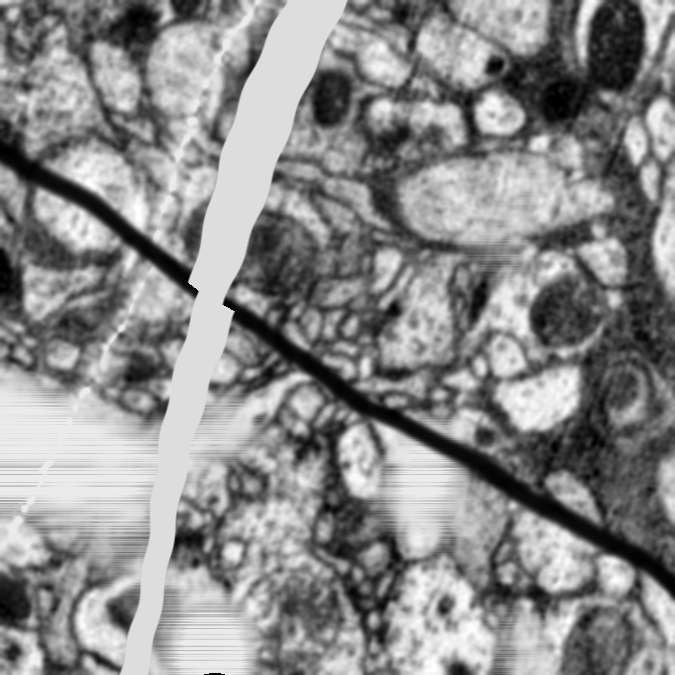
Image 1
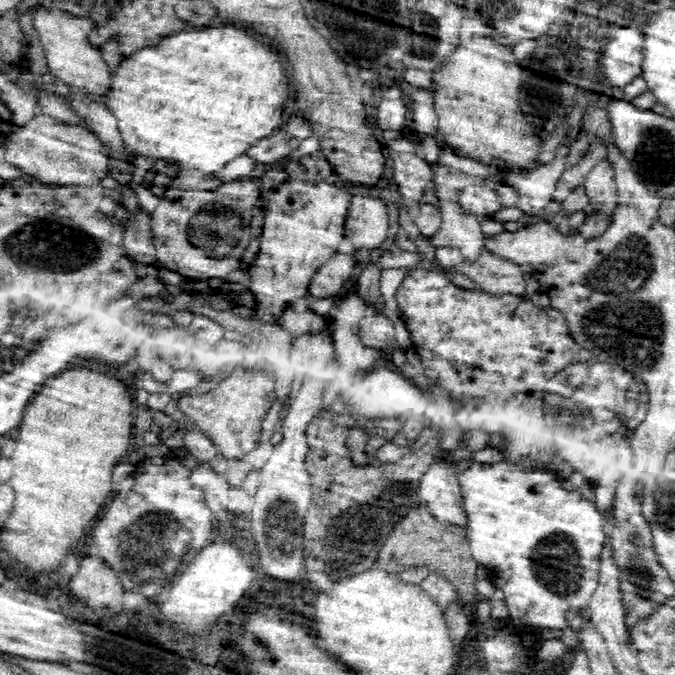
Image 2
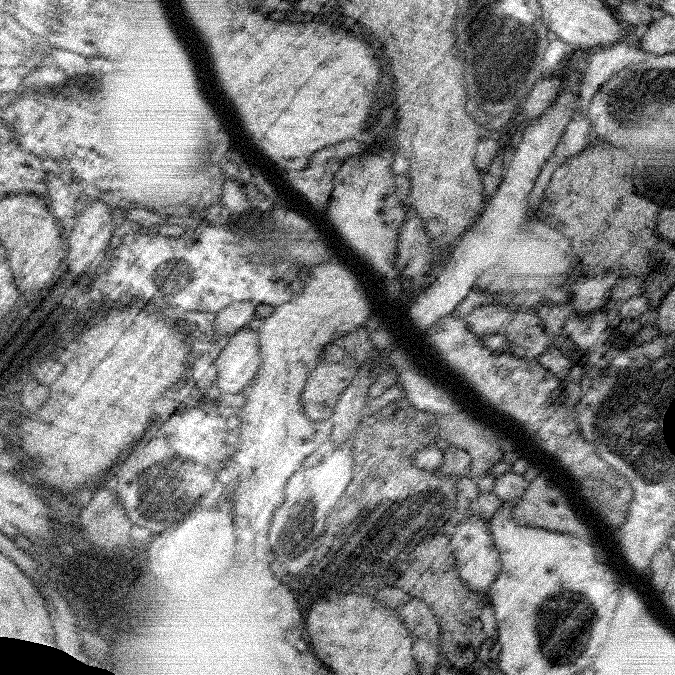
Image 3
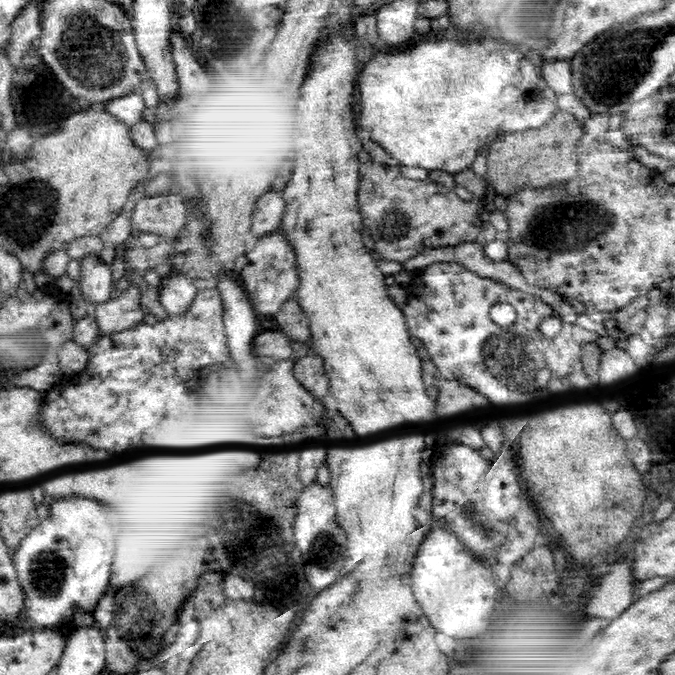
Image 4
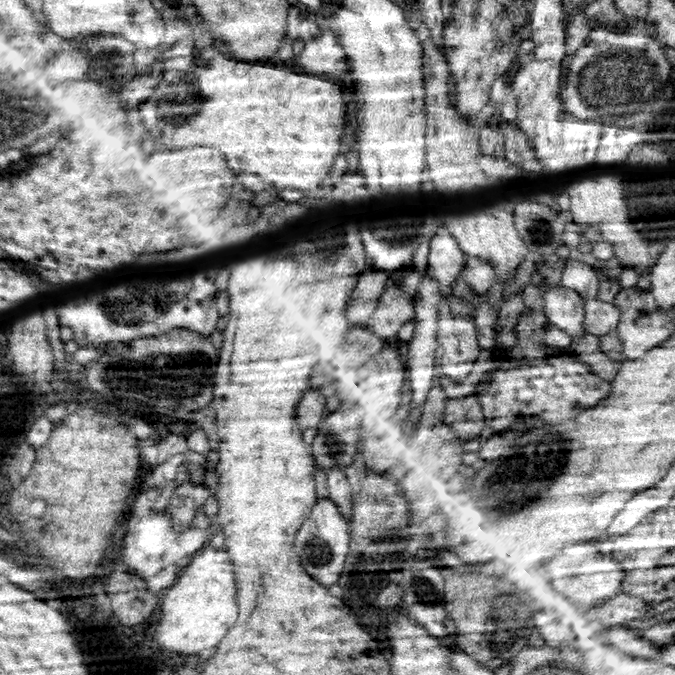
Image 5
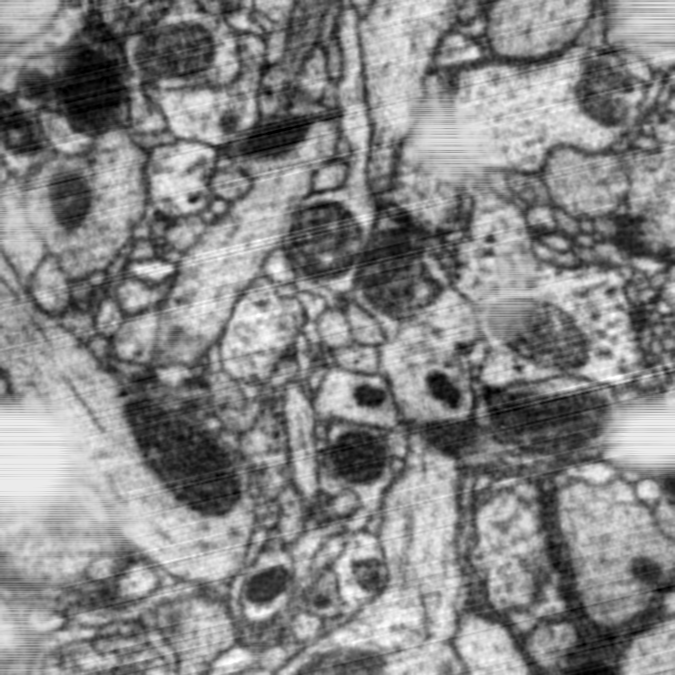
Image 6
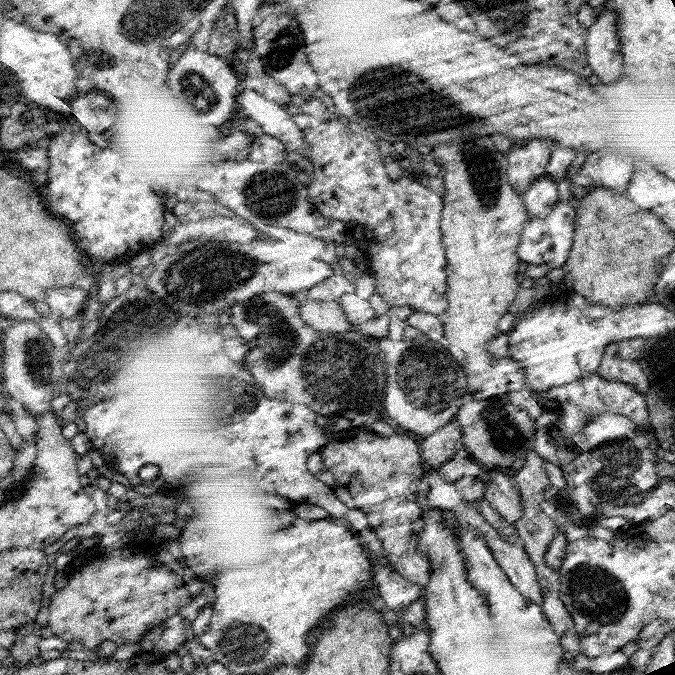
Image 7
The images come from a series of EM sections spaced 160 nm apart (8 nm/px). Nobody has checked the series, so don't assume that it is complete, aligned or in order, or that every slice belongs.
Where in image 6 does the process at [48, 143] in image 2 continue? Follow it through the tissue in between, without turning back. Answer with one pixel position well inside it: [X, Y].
[587, 185]

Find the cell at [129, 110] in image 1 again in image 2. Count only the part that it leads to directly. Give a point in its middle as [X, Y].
[63, 38]

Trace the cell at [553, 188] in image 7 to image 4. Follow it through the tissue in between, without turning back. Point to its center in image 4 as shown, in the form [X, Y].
[96, 284]

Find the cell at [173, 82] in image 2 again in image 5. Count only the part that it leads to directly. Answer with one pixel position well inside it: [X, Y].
[275, 127]

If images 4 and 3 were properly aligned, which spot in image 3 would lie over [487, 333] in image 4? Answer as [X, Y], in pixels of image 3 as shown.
[204, 263]

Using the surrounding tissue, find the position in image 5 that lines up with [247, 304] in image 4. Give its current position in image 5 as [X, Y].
[425, 256]

